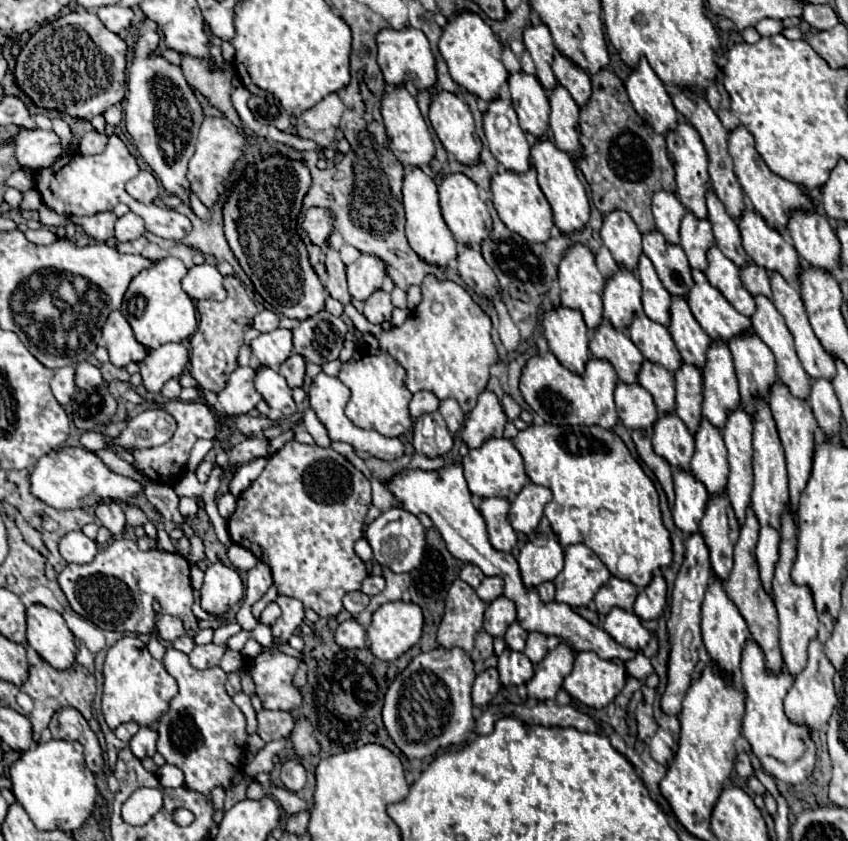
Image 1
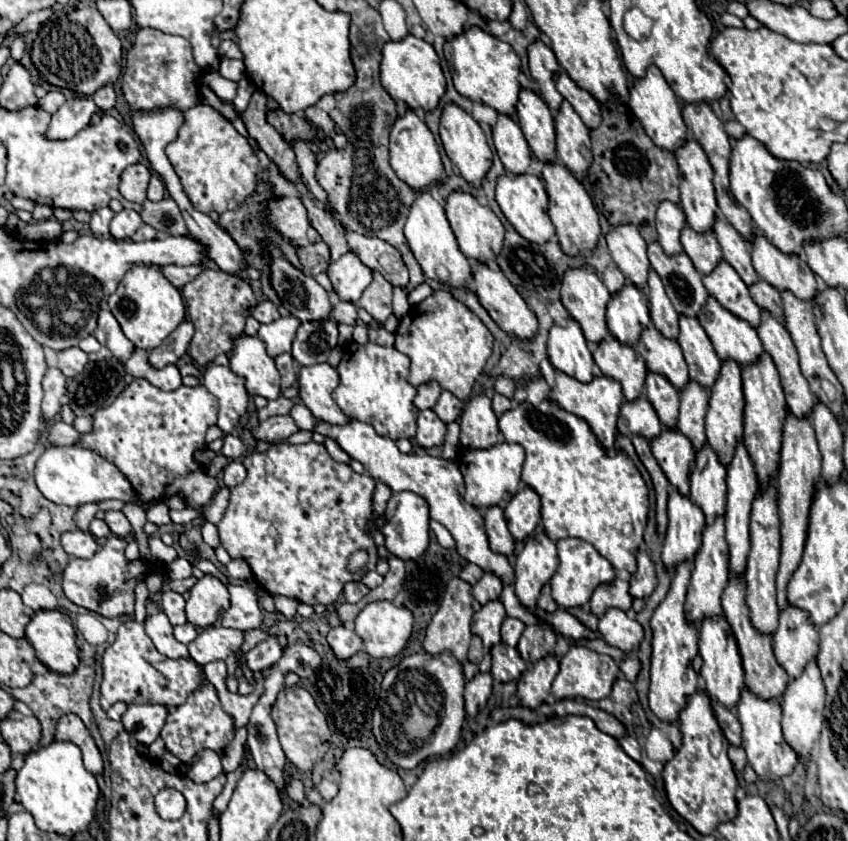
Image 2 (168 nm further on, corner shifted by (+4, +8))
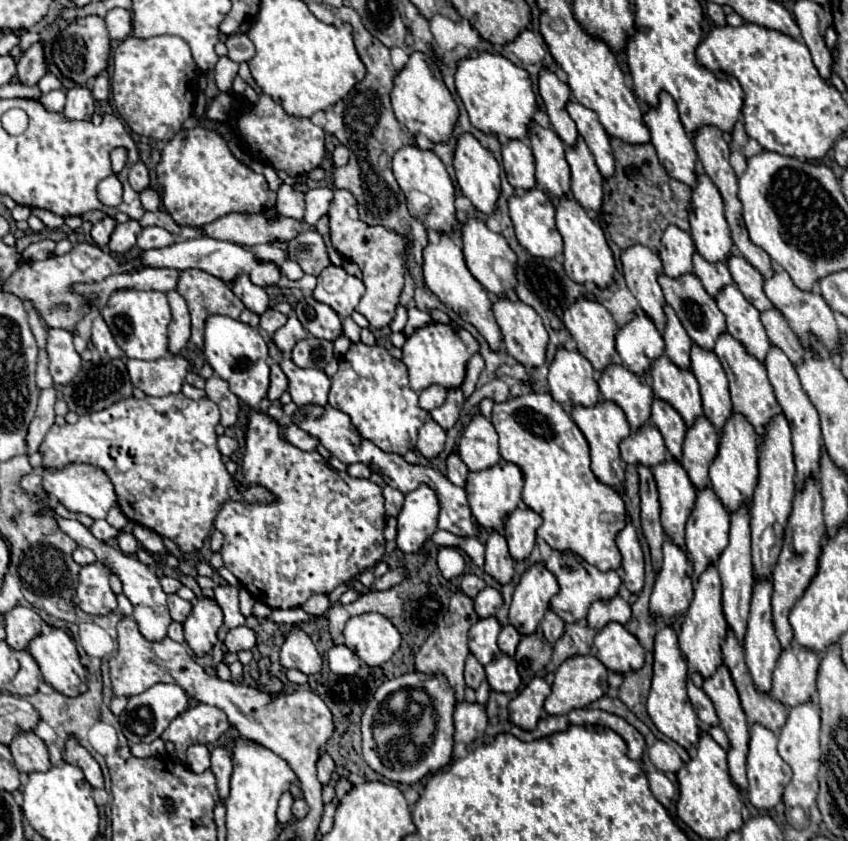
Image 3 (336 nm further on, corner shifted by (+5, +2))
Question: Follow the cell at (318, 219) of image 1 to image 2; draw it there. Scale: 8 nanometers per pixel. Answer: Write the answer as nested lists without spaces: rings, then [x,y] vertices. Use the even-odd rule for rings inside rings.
[[[281,197],[269,203],[269,219],[275,227],[279,227],[281,235],[291,239],[297,245],[307,243],[307,229],[311,227],[309,215],[301,199],[297,197]]]

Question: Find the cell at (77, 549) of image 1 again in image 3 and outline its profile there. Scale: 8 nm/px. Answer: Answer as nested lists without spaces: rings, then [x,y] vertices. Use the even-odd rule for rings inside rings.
[[[78,547],[72,557],[74,557],[74,561],[76,561],[78,565],[90,565],[90,563],[96,561],[94,553],[90,553],[90,549],[82,549],[82,547]]]

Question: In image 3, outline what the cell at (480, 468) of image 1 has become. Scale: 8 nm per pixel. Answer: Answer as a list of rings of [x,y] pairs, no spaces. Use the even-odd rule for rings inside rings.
[[[500,461],[498,465],[490,467],[486,471],[470,473],[466,493],[468,493],[468,503],[470,503],[474,519],[486,529],[500,529],[506,523],[508,515],[520,505],[522,471],[516,465]]]

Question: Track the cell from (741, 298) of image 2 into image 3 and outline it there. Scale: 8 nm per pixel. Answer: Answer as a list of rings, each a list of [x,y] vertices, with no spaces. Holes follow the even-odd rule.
[[[734,285],[722,289],[722,293],[716,297],[716,303],[726,315],[728,333],[740,341],[752,357],[764,361],[770,349],[770,341],[760,321],[758,309],[754,309],[754,305],[750,305]]]

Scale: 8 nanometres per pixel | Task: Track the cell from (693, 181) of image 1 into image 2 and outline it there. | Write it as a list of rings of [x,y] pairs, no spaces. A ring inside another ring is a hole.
[[[687,139],[681,147],[677,147],[675,157],[677,157],[677,163],[679,163],[679,177],[681,177],[681,185],[679,185],[679,191],[681,191],[681,207],[685,211],[687,223],[695,231],[707,231],[707,229],[713,227],[715,211],[717,211],[711,163],[709,163],[703,147],[695,139]]]

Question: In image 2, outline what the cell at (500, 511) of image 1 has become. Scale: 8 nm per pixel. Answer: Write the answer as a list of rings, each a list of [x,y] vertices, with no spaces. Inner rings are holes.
[[[493,505],[487,507],[483,511],[483,519],[485,519],[485,531],[489,537],[489,547],[495,553],[503,553],[503,555],[511,555],[515,549],[515,539],[507,529],[507,521],[503,517],[503,509]]]

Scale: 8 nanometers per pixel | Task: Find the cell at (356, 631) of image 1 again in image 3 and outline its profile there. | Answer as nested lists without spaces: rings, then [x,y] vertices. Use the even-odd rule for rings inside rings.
[[[346,645],[332,647],[328,653],[328,663],[336,675],[354,675],[360,667],[360,659]]]

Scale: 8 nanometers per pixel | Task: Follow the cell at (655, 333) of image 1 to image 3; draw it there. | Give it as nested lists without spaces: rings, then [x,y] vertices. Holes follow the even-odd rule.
[[[662,355],[652,361],[650,379],[654,395],[672,405],[688,427],[694,425],[698,417],[702,417],[698,383],[690,371],[676,367],[666,355]]]

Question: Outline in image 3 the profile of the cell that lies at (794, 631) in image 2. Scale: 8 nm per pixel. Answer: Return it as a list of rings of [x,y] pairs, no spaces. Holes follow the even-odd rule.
[[[792,645],[780,653],[770,695],[786,709],[808,703],[816,695],[816,675],[818,655],[800,645]]]

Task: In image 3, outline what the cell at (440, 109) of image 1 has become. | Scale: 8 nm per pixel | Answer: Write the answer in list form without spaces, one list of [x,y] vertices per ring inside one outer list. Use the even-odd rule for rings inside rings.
[[[470,133],[458,139],[454,169],[460,191],[472,201],[472,205],[486,215],[494,213],[500,197],[500,165]]]

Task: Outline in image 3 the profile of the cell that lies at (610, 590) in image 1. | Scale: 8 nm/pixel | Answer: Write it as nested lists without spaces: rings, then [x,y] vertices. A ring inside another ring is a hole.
[[[612,597],[608,601],[596,601],[588,611],[588,625],[596,631],[600,631],[606,623],[622,623],[626,625],[630,621],[630,605],[620,597]]]

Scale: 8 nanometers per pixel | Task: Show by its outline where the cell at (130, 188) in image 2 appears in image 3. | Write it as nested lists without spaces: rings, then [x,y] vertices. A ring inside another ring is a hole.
[[[142,161],[134,163],[130,167],[130,173],[128,173],[128,181],[130,181],[130,187],[136,191],[136,193],[142,193],[148,185],[150,185],[150,177],[148,177],[148,169]]]

